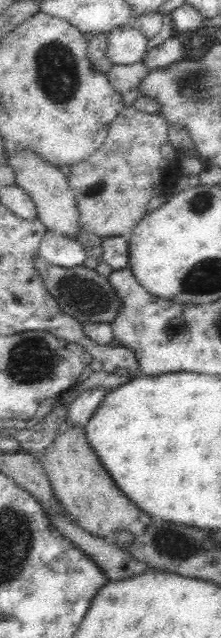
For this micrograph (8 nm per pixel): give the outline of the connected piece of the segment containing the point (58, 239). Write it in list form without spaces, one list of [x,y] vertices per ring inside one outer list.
[[[48,229],[39,246],[39,256],[54,266],[80,266],[87,259],[84,246],[70,235]]]

